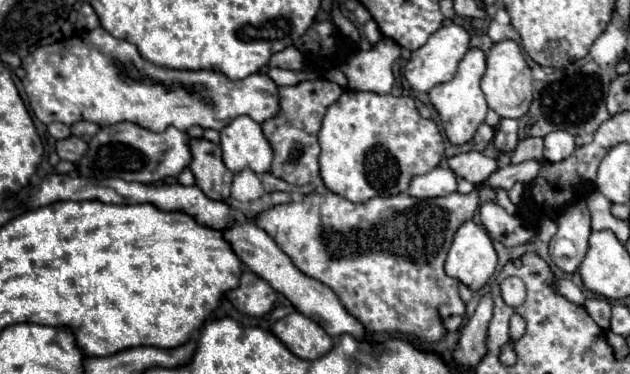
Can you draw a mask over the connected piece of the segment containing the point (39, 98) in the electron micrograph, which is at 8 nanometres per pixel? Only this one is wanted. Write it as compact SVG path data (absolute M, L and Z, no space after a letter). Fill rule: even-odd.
M104 27L84 33L84 37L38 47L32 55L22 59L22 67L26 71L22 83L28 103L34 115L46 125L52 121L66 125L92 121L106 127L114 125L116 111L116 115L132 115L136 125L150 131L164 131L170 125L180 131L192 125L220 131L234 117L248 115L262 123L278 111L276 83L268 75L254 73L246 79L230 81L224 73L210 69L188 71L160 67L140 57L134 45L110 37ZM124 85L128 87L126 93L122 91ZM98 91L102 91L100 97ZM122 97L126 97L126 103Z

